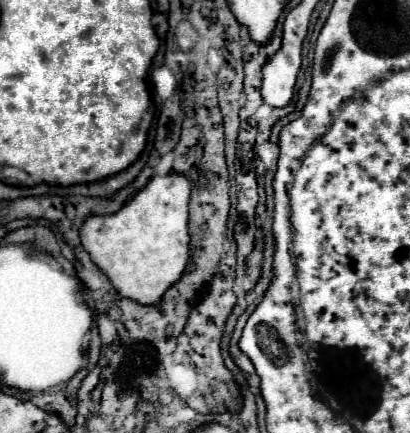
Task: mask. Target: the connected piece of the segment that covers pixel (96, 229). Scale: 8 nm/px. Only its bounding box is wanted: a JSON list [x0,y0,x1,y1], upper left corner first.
[79,173,191,305]

